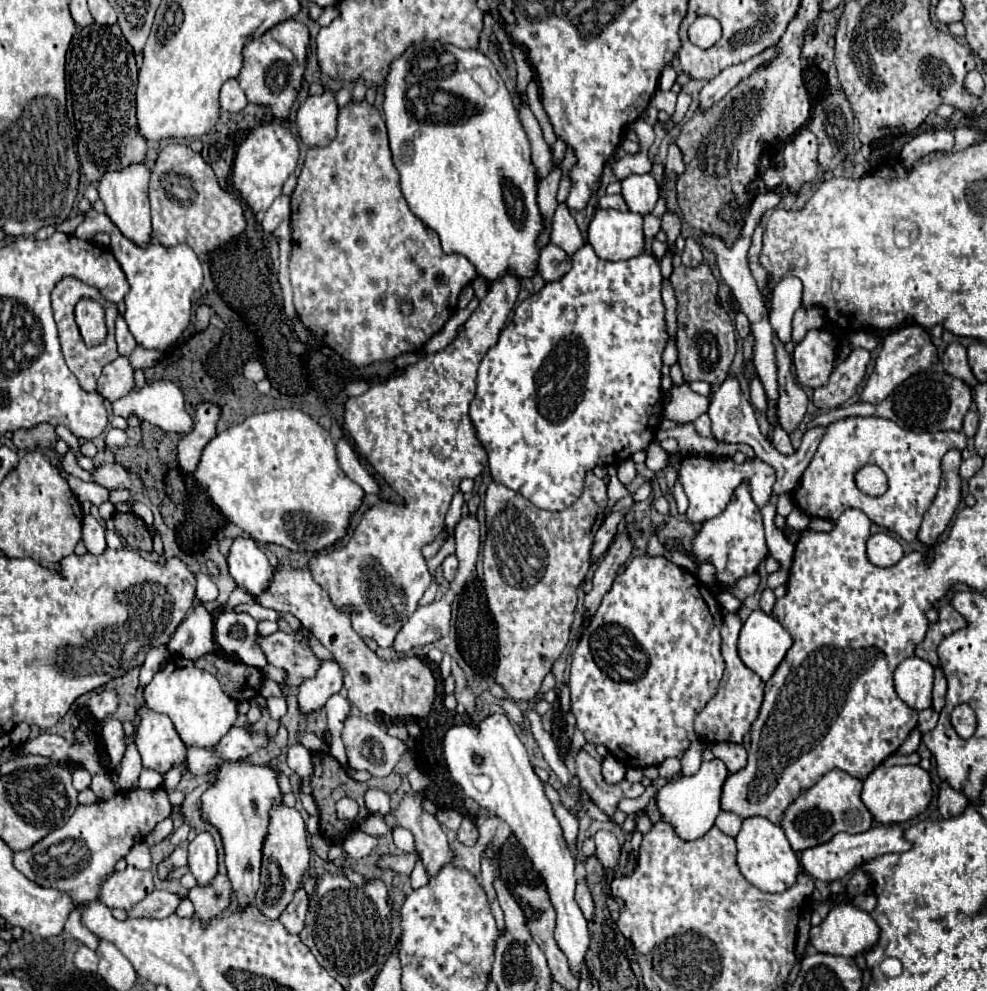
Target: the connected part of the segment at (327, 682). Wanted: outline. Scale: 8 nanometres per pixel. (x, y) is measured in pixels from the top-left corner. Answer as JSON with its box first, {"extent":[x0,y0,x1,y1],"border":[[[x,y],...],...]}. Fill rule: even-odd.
{"extent":[298,659,342,713],"border":[[[320,659],[320,667],[312,679],[302,681],[298,703],[304,713],[318,711],[326,699],[338,693],[342,687],[342,671],[334,659]]]}

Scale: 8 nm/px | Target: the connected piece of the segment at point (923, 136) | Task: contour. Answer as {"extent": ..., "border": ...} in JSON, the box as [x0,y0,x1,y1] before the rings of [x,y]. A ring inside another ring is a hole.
{"extent":[900,129,954,169],"border":[[[936,129],[936,131],[926,131],[916,135],[910,143],[906,143],[900,151],[900,161],[906,165],[906,169],[912,169],[912,165],[934,151],[952,151],[954,147],[954,135],[946,129]]]}

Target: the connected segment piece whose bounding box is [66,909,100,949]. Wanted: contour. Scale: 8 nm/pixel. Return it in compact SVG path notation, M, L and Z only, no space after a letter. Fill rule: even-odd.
M76 909L72 915L70 915L70 919L68 919L68 923L66 923L66 931L70 933L70 935L74 935L78 941L82 941L84 945L88 945L90 949L98 949L98 937L96 935L92 935L82 923L80 923L80 913L82 913L82 909Z

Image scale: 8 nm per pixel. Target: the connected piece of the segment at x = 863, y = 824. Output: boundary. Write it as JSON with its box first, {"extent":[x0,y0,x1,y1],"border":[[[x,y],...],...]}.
{"extent":[782,769,872,851],"border":[[[834,769],[828,771],[812,789],[804,791],[784,813],[782,829],[792,845],[794,851],[804,851],[808,847],[820,845],[830,841],[836,833],[862,833],[872,825],[872,813],[866,809],[866,805],[860,799],[862,781],[856,777],[850,777],[848,773]]]}

